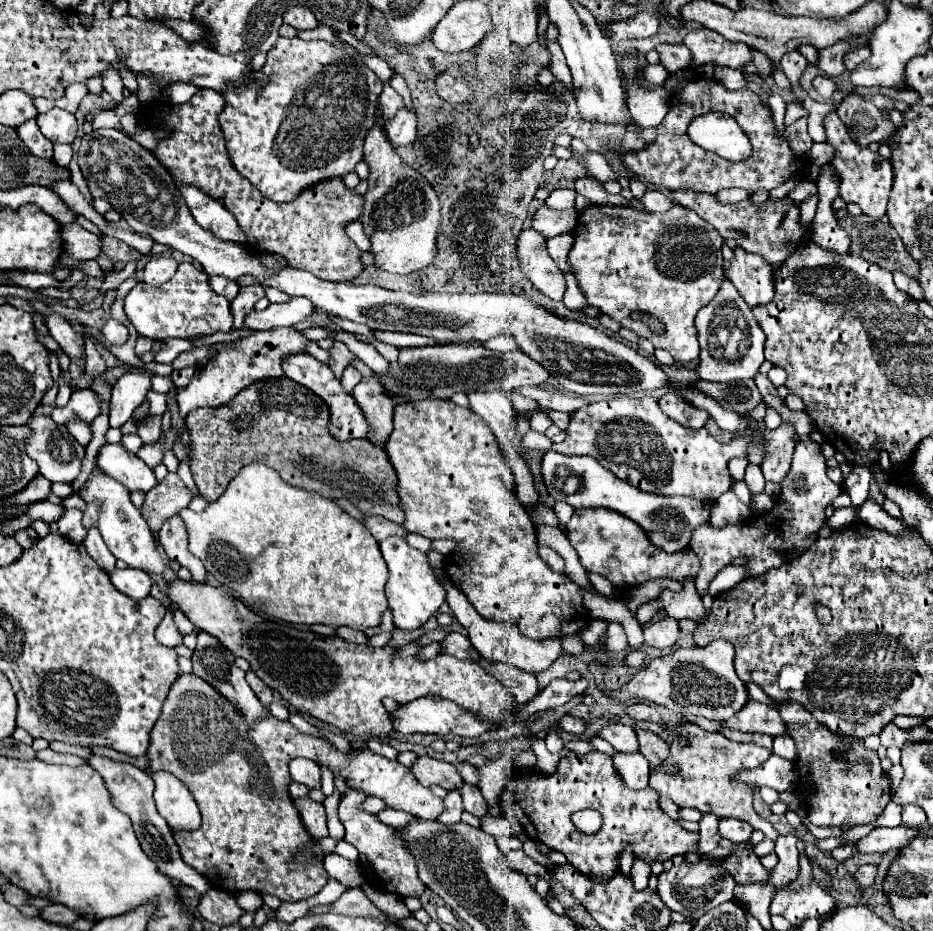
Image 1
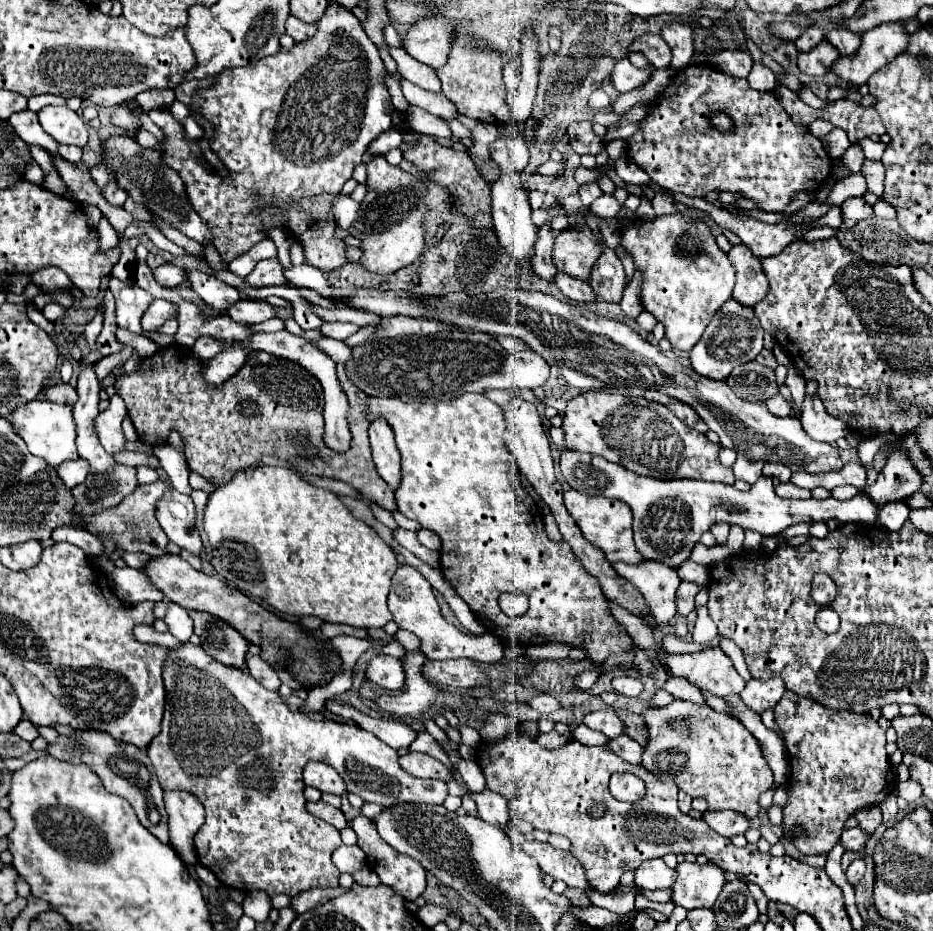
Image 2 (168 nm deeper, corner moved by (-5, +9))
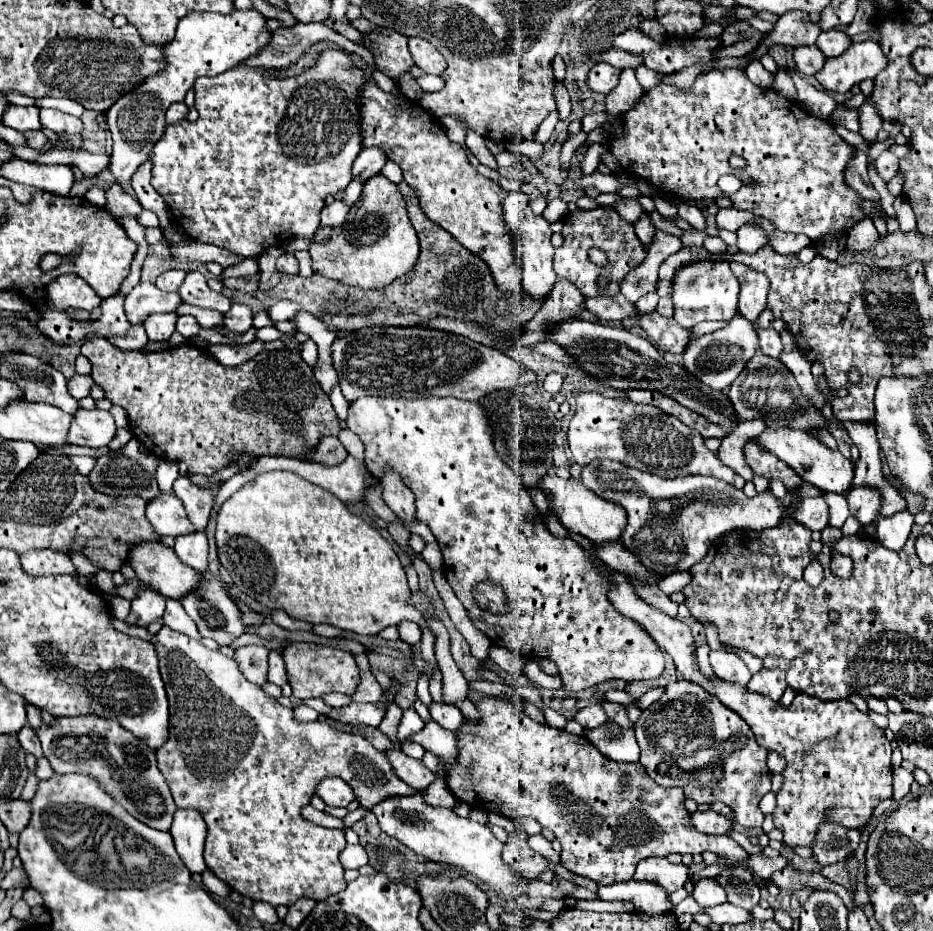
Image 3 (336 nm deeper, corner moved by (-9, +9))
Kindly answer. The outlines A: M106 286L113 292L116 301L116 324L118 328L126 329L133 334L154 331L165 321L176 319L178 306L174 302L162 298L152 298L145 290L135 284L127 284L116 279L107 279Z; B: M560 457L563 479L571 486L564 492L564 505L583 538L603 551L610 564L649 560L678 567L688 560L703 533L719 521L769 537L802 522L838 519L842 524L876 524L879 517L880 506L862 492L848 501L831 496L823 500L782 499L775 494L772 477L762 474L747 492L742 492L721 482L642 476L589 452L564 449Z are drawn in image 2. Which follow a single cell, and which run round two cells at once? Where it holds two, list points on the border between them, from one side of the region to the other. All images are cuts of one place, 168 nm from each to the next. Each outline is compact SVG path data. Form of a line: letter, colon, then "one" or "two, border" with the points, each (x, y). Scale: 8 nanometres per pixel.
A: two, border (152, 298), (140, 317), (141, 332)
B: two, border (571, 489), (574, 488), (584, 494), (622, 500), (632, 514), (634, 545), (646, 559)

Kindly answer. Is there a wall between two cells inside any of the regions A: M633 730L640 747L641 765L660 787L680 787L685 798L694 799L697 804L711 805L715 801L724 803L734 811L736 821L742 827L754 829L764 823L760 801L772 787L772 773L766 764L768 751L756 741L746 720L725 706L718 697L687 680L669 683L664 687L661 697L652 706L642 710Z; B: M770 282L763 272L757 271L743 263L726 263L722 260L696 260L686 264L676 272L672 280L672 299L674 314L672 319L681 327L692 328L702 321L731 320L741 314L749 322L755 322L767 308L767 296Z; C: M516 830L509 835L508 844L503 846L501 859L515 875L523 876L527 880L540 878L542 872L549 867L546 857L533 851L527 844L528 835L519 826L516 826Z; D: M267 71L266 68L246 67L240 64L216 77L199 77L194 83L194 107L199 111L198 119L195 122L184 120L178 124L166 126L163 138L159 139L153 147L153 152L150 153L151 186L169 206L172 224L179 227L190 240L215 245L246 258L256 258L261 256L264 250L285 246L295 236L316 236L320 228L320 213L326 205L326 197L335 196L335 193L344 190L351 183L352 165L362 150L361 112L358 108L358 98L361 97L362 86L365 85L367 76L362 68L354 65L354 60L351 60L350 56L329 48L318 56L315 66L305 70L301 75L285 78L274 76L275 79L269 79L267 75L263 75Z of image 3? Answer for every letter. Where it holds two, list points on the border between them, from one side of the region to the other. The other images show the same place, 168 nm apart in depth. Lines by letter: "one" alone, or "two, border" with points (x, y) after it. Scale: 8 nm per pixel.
A: one
B: two, border (730, 264), (729, 268), (739, 284), (737, 298), (738, 313)
C: one
D: one

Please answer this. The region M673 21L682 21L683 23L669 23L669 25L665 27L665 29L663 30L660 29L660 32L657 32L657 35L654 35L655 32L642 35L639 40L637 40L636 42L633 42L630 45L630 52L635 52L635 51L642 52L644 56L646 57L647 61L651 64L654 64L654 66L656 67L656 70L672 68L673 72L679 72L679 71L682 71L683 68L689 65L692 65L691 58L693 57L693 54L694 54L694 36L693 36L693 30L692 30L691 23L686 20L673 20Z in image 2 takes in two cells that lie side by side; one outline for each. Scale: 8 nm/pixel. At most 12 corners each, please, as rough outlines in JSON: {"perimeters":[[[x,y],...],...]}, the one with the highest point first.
{"perimeters":[[[669,23],[660,33],[671,46],[670,68],[692,65],[694,36],[691,23]],[[660,32],[644,34],[630,45],[656,70],[670,68],[671,46]]]}

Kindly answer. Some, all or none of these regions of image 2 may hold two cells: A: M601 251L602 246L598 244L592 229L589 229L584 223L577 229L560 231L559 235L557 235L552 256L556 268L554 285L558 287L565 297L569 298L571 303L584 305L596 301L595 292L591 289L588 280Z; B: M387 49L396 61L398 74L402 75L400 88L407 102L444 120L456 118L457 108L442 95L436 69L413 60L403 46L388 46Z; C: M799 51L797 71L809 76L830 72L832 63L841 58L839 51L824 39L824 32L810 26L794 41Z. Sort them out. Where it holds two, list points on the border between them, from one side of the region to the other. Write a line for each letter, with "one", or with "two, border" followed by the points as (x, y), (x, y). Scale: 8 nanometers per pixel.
A: two, border (556, 270), (561, 270), (572, 277), (587, 281)
B: two, border (402, 78), (407, 78), (426, 90), (441, 94)
C: two, border (823, 39), (809, 50), (799, 52)

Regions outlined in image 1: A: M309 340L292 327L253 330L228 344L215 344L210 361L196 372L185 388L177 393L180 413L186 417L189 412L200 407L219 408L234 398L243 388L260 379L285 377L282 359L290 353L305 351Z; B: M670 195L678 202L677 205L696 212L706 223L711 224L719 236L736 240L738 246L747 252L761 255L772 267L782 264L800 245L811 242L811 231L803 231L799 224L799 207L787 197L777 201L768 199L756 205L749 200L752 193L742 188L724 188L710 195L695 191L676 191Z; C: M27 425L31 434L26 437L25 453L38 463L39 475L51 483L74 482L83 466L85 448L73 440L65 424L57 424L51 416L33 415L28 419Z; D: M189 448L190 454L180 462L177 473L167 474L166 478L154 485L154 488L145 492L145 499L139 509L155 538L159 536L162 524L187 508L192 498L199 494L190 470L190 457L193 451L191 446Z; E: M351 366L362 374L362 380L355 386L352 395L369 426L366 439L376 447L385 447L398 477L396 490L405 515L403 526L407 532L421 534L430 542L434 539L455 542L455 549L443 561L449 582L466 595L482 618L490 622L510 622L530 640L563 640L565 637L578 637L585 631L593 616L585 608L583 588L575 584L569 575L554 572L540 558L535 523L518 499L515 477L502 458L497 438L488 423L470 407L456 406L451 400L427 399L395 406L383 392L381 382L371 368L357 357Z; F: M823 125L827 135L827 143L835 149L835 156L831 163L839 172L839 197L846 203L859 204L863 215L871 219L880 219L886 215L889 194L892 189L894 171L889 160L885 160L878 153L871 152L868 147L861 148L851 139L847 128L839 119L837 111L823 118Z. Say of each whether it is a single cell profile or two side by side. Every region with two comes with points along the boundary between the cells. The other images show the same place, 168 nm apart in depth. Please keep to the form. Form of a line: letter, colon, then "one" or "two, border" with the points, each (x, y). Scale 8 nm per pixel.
A: one
B: two, border (715, 194), (715, 197), (722, 203), (736, 203), (748, 199)
C: one
D: two, border (176, 474), (184, 485), (194, 497)
E: two, border (395, 406), (392, 412), (392, 430), (387, 437), (385, 446)
F: one

